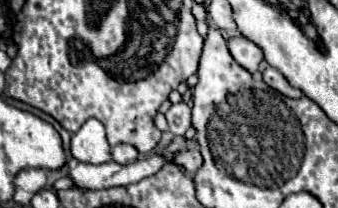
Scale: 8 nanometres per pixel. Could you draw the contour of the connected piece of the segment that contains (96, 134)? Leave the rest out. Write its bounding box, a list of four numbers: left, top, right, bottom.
[71,118,111,164]

